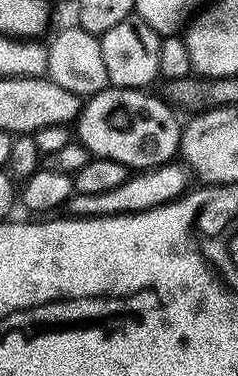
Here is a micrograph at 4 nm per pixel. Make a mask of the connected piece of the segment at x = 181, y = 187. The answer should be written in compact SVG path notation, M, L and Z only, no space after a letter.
M173 160L155 168L137 171L129 175L128 179L118 188L108 192L75 193L65 202L64 210L69 217L75 218L102 218L110 215L140 213L176 201L179 197L189 193L193 185L191 182L194 182L192 171L183 163Z

